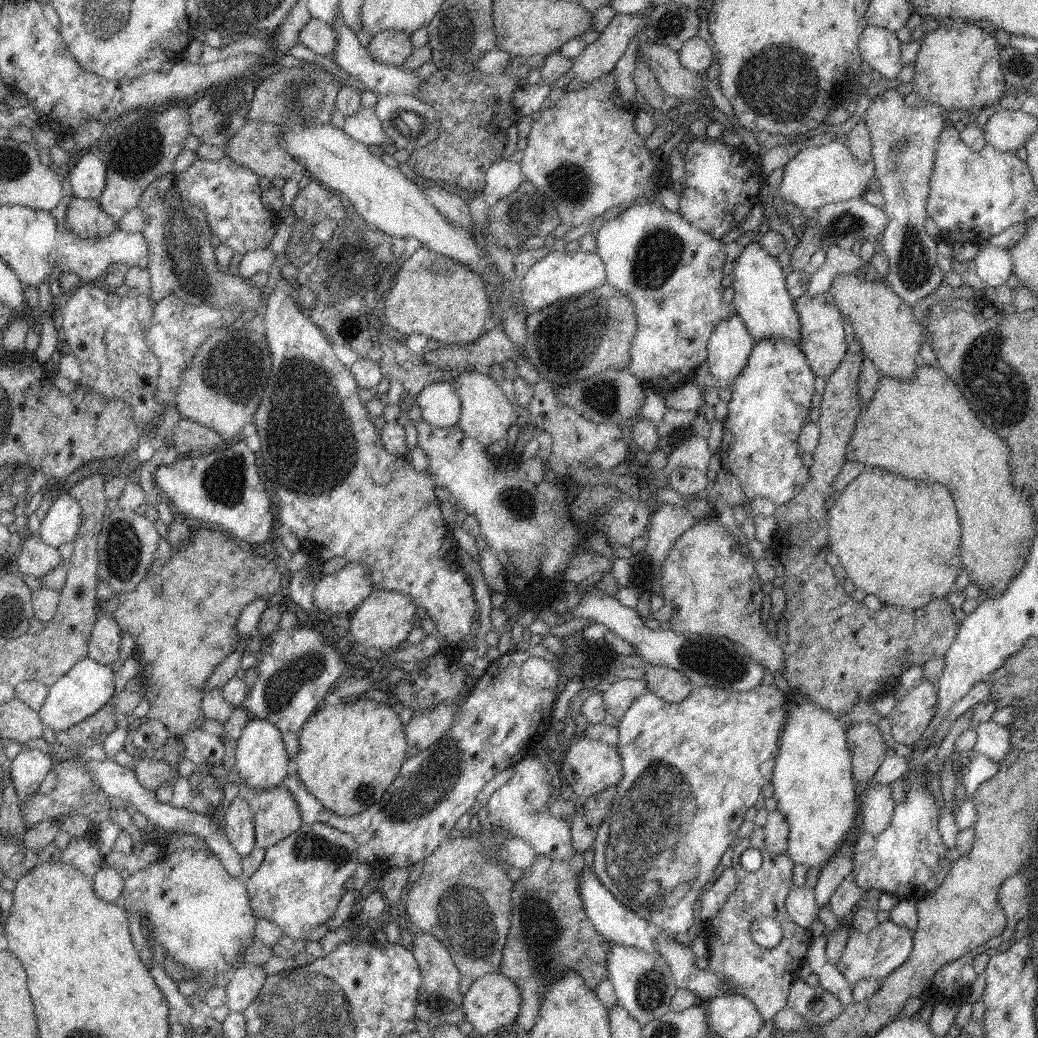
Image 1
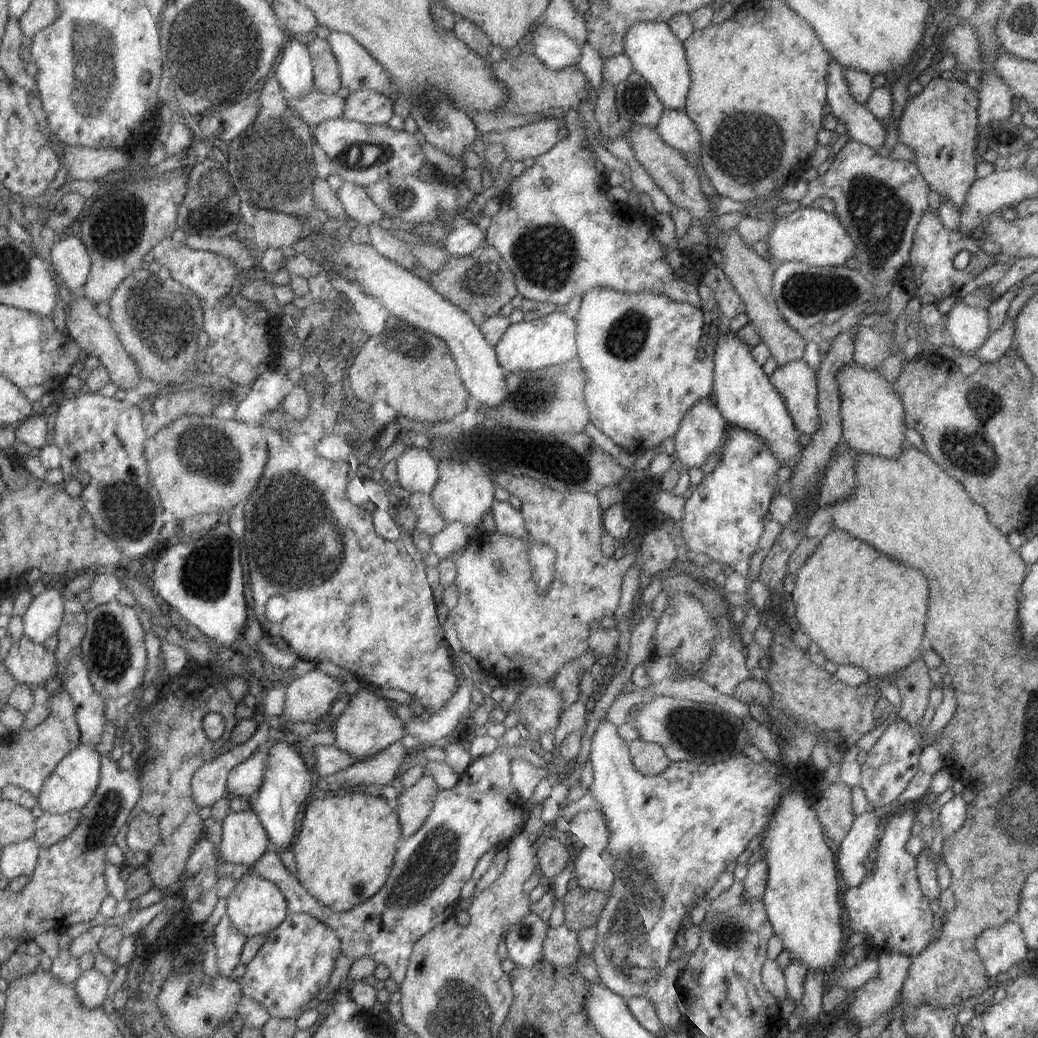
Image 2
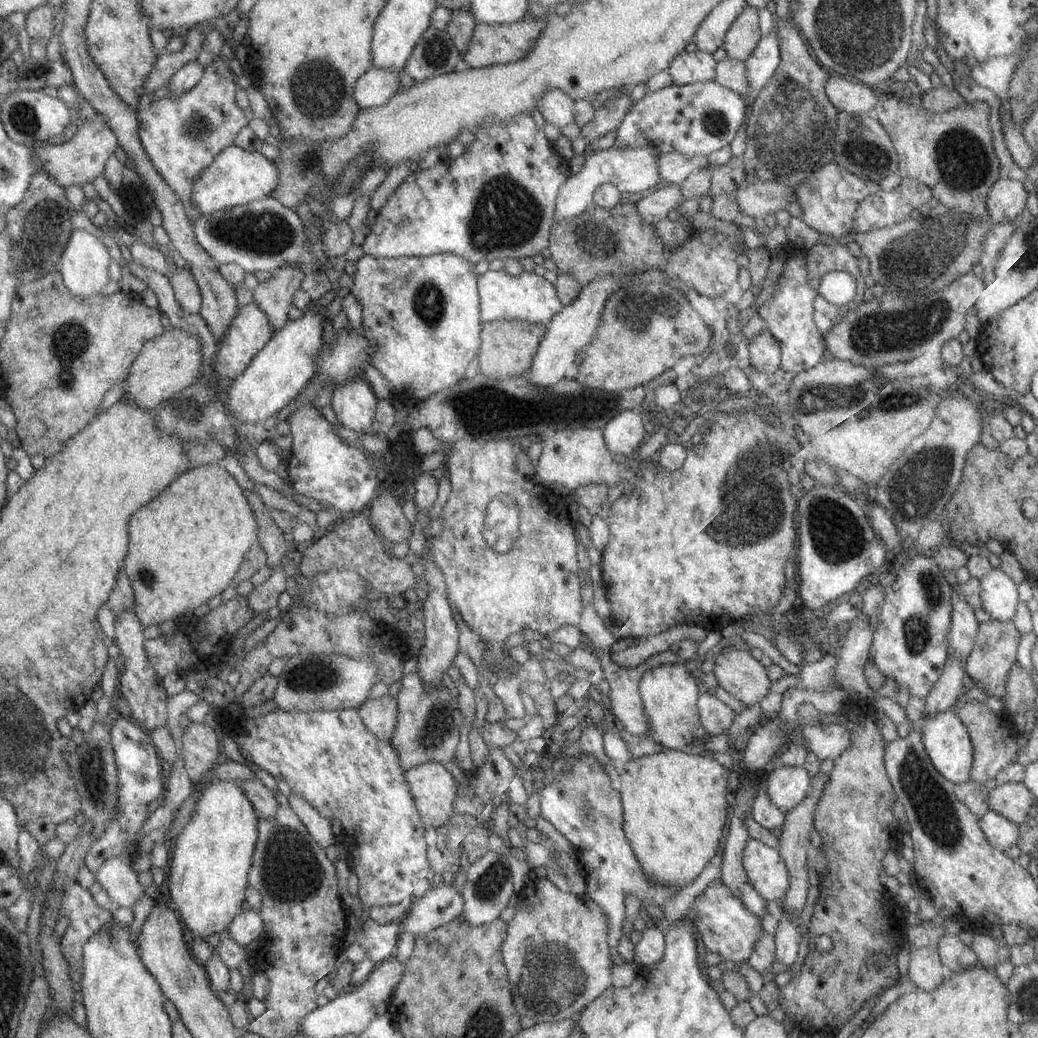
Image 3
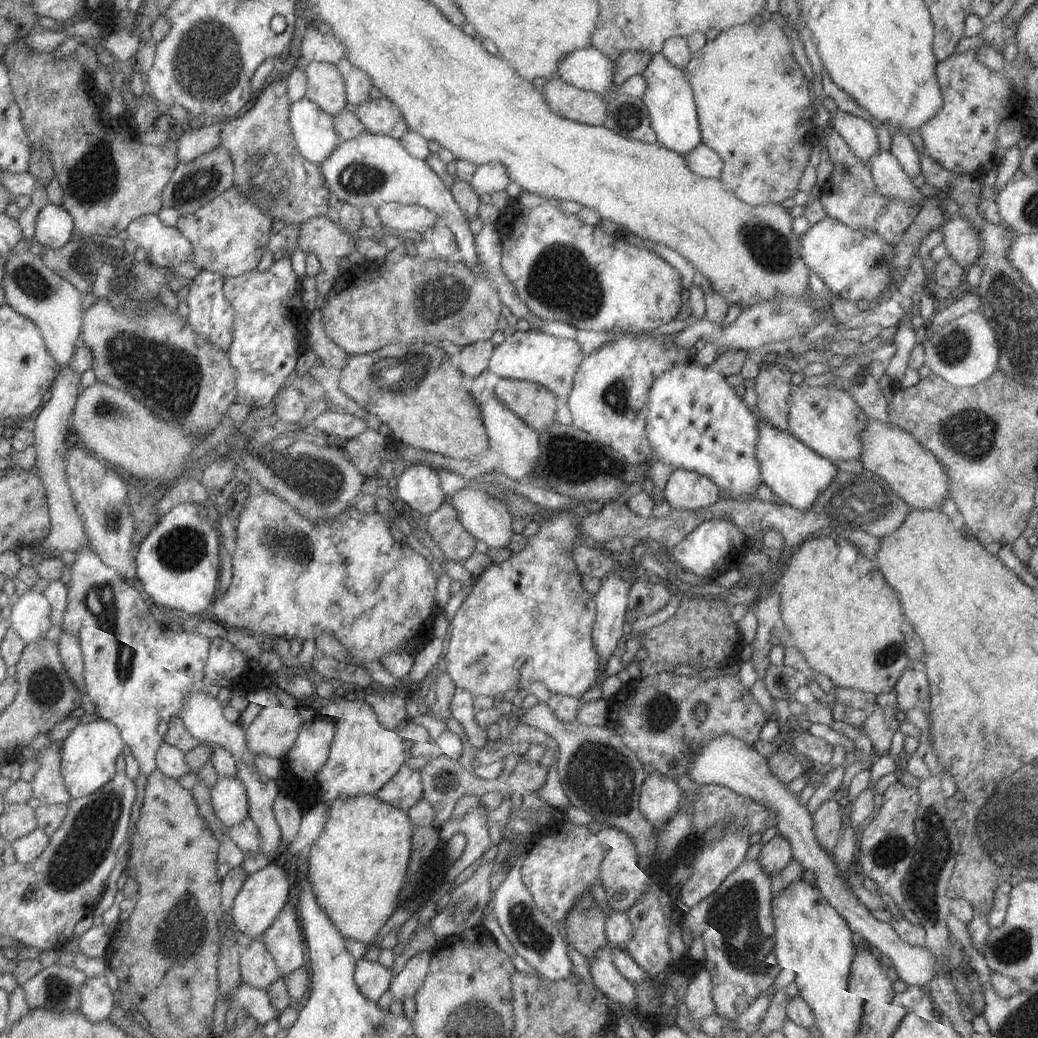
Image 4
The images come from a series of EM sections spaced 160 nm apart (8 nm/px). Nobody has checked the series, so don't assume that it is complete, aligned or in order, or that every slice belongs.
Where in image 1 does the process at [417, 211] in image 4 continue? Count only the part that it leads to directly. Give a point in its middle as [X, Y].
[364, 126]

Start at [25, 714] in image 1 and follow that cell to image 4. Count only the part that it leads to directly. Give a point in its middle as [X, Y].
[18, 821]

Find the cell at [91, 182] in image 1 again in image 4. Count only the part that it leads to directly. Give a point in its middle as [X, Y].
[54, 230]

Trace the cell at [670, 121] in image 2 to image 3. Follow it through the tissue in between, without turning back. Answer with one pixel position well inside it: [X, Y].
[376, 86]

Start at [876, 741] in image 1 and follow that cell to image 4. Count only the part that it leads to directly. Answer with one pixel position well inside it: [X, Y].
[827, 819]

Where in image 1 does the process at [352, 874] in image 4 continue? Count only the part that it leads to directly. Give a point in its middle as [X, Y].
[348, 753]

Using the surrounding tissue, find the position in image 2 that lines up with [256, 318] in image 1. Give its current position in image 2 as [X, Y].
[241, 411]

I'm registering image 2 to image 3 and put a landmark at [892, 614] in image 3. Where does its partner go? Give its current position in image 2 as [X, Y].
[142, 646]

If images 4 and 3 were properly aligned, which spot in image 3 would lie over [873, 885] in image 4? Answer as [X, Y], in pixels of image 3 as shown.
[152, 809]

